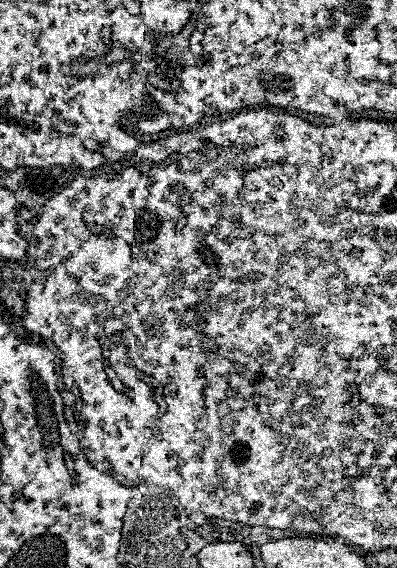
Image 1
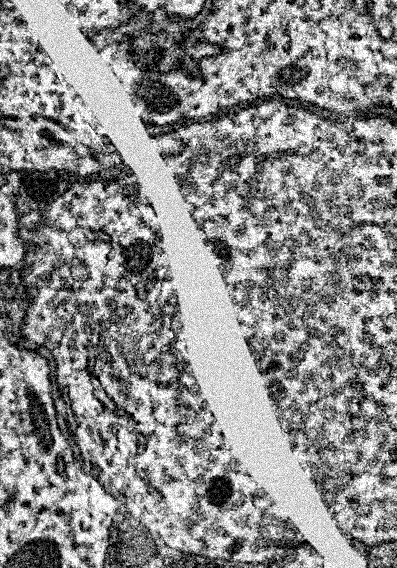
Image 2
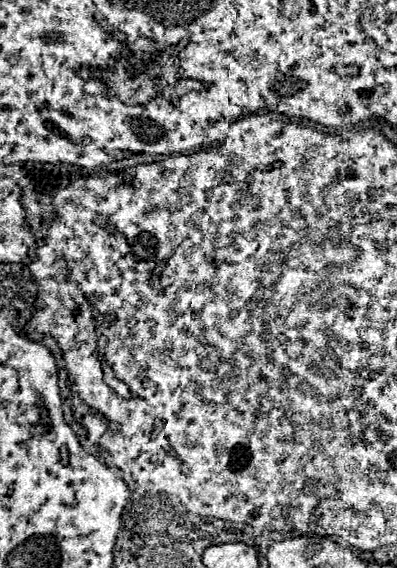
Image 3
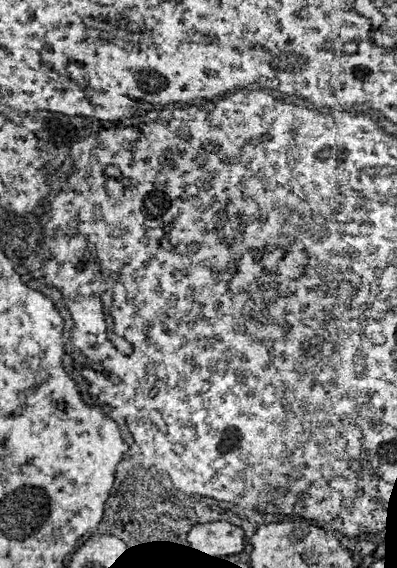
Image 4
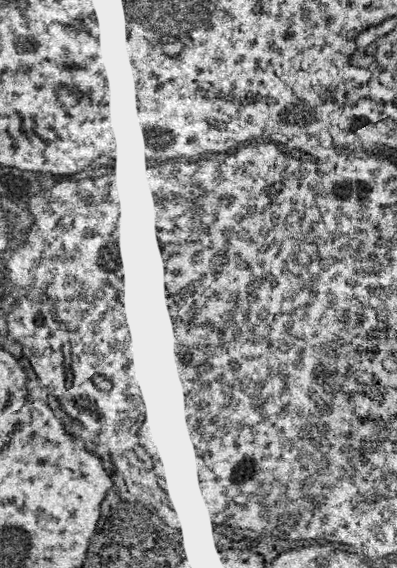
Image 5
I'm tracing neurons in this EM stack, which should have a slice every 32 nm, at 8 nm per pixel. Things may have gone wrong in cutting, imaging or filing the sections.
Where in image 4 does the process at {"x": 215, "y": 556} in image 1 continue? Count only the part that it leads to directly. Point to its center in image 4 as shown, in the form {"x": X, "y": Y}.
{"x": 211, "y": 540}

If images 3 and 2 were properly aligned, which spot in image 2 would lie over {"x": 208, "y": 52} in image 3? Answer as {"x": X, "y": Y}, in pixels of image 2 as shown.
{"x": 227, "y": 19}

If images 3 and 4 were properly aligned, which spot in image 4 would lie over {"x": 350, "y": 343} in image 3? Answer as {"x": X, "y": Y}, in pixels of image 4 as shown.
{"x": 349, "y": 331}

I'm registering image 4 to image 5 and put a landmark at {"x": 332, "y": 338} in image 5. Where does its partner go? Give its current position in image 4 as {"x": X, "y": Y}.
{"x": 321, "y": 311}

